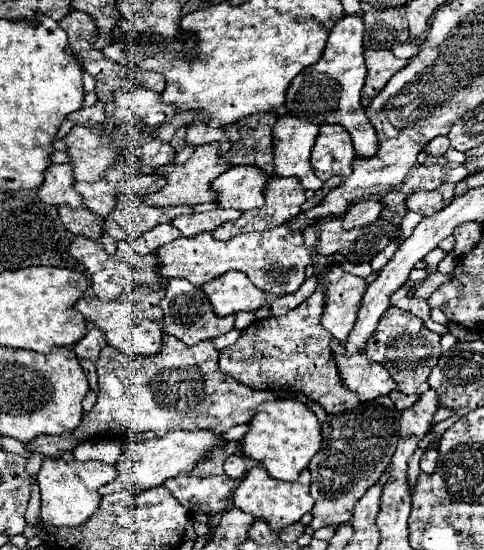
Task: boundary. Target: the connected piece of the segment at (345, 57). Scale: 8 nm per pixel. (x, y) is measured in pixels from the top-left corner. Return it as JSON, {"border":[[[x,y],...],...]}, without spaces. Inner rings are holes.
{"border":[[[342,16],[336,22],[336,26],[330,30],[330,36],[328,36],[328,42],[326,42],[326,48],[324,48],[322,58],[316,64],[312,64],[310,68],[304,68],[292,80],[292,84],[290,84],[288,92],[286,92],[286,104],[284,106],[286,106],[286,110],[290,114],[298,116],[304,122],[312,122],[316,126],[330,124],[330,122],[342,124],[350,132],[350,136],[352,136],[356,156],[358,158],[370,158],[370,156],[376,156],[376,152],[378,152],[378,140],[376,140],[376,132],[374,132],[368,116],[364,114],[364,106],[360,104],[360,90],[362,90],[364,80],[366,80],[362,34],[364,34],[364,24],[362,24],[362,18],[360,16]]]}

